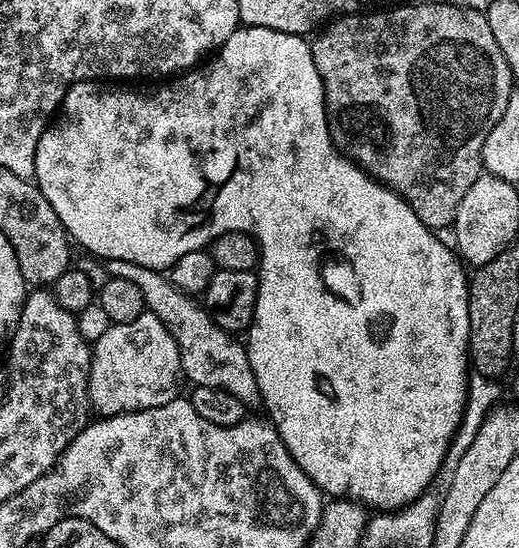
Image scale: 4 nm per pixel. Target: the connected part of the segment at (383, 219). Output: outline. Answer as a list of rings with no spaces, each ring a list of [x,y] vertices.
[[[241,25],[228,37],[215,51],[214,56],[209,57],[203,64],[173,77],[171,80],[161,81],[159,84],[113,84],[108,80],[85,80],[75,82],[66,92],[66,96],[60,102],[58,113],[51,119],[48,129],[42,132],[38,140],[38,148],[34,152],[34,181],[40,187],[42,196],[50,200],[50,208],[58,212],[58,220],[62,220],[64,231],[69,239],[77,247],[89,250],[96,258],[109,258],[115,264],[138,264],[142,268],[151,270],[167,271],[178,260],[178,256],[186,256],[186,252],[194,252],[201,245],[200,238],[211,240],[217,238],[222,231],[242,230],[244,234],[256,241],[256,246],[260,250],[260,265],[258,267],[258,281],[256,284],[256,307],[251,324],[246,331],[246,349],[250,368],[254,368],[254,380],[258,380],[258,392],[263,409],[268,409],[266,413],[267,421],[272,423],[272,427],[278,432],[282,444],[294,456],[298,468],[314,480],[314,484],[329,499],[348,498],[351,502],[358,502],[365,508],[371,508],[376,512],[391,512],[399,510],[401,506],[408,506],[419,494],[431,487],[436,480],[436,473],[446,456],[448,446],[452,442],[454,432],[462,420],[464,405],[468,399],[468,379],[470,377],[470,359],[468,357],[468,337],[470,336],[470,304],[468,303],[468,283],[469,275],[466,273],[466,266],[458,257],[457,251],[451,245],[443,242],[441,235],[434,232],[410,208],[406,200],[402,200],[400,194],[394,193],[389,186],[383,186],[377,178],[367,174],[361,166],[356,165],[350,158],[344,157],[340,149],[332,139],[332,129],[328,126],[328,109],[324,103],[324,85],[322,76],[318,74],[318,68],[314,64],[312,47],[307,37],[291,34],[290,32],[278,32],[274,28],[258,28],[257,26]]]

